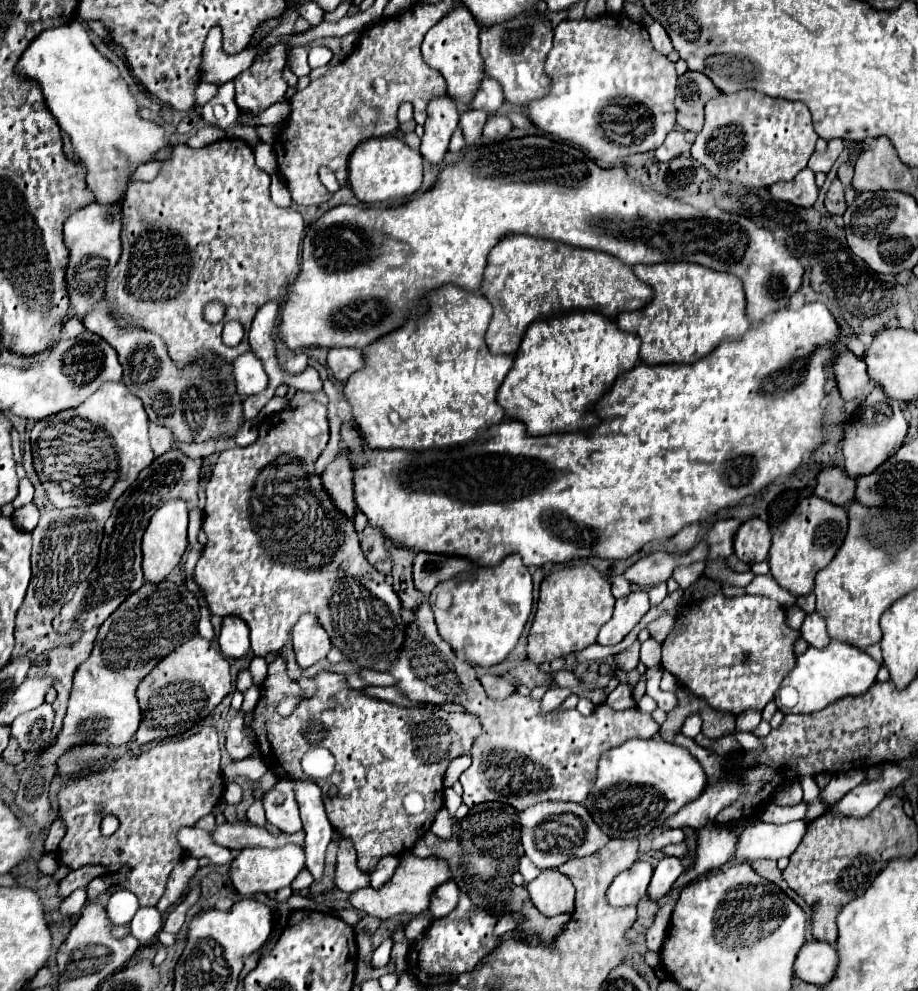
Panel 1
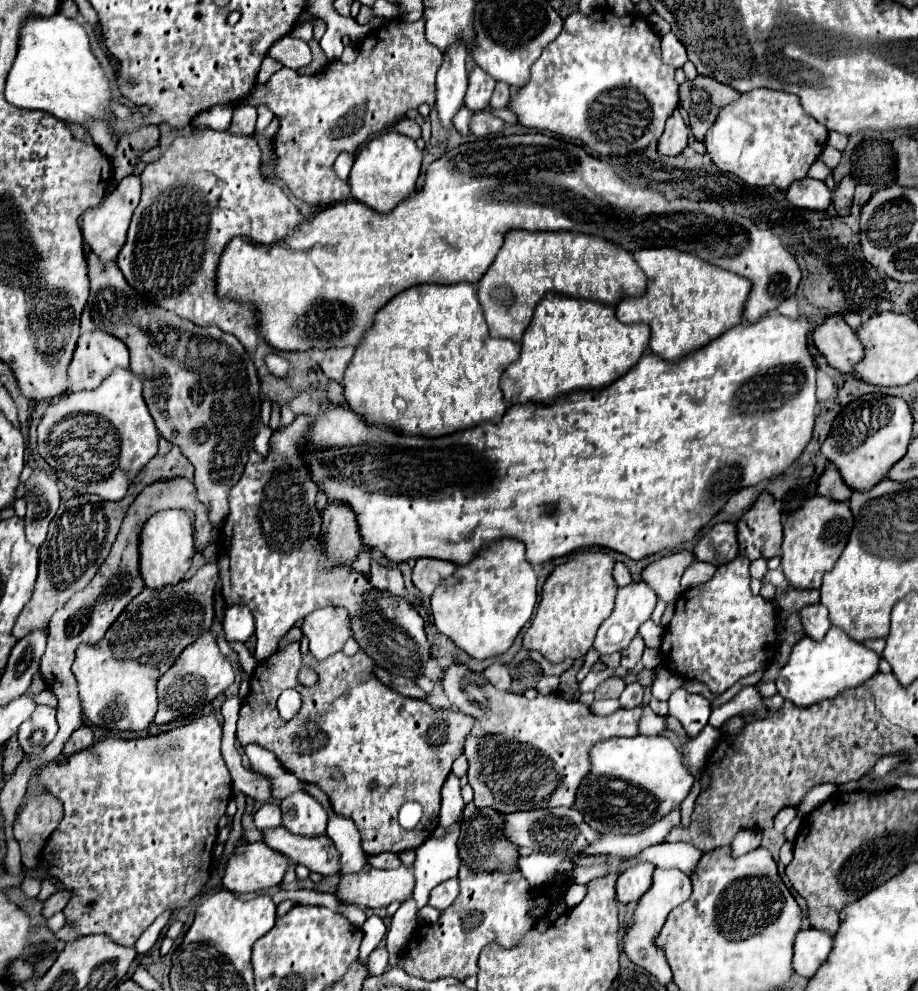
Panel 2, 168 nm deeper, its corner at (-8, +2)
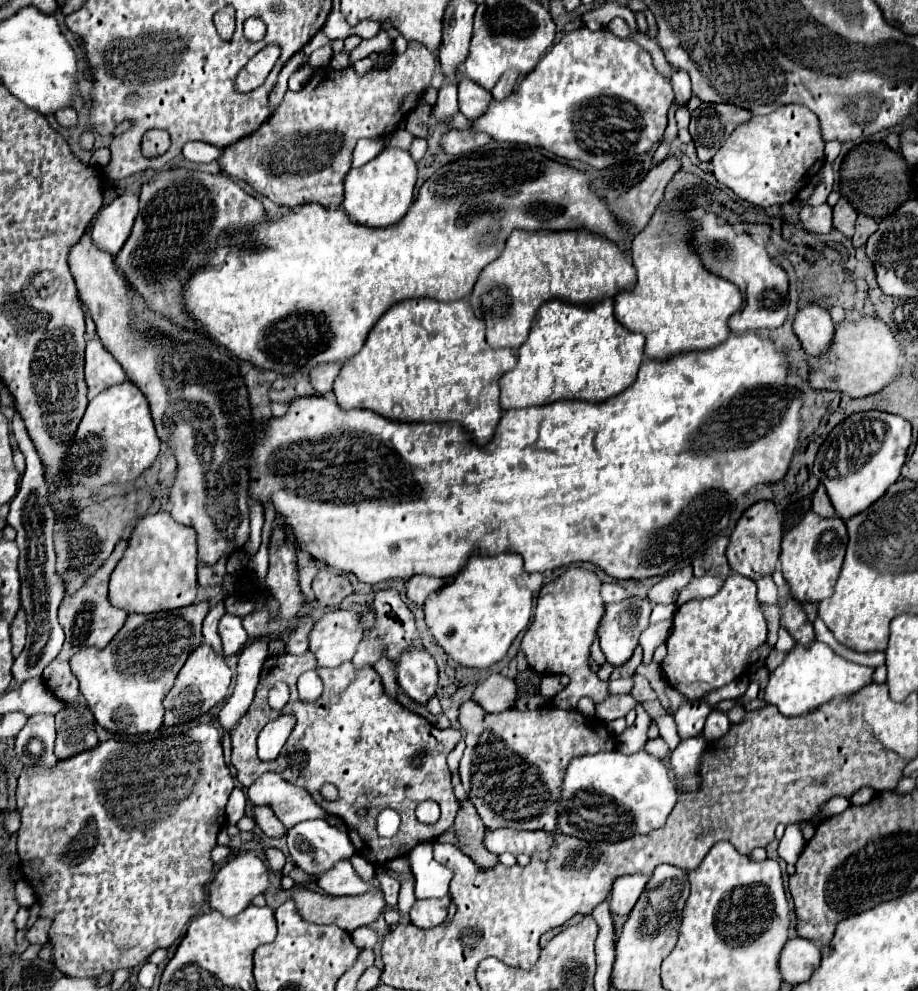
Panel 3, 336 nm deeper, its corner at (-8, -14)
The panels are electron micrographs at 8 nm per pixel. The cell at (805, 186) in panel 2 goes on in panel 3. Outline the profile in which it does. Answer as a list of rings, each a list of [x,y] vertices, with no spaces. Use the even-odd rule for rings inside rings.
[[[828,204],[820,206],[802,206],[800,222],[808,232],[826,234],[832,230],[832,208]]]

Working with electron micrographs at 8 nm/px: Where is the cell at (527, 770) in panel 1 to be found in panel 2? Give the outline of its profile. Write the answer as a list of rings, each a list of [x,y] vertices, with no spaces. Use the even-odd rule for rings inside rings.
[[[452,664],[446,670],[446,676],[442,676],[440,686],[452,708],[470,714],[476,720],[464,748],[468,758],[468,784],[474,788],[474,804],[476,808],[494,808],[500,814],[558,806],[570,808],[574,802],[574,792],[590,768],[588,750],[594,744],[614,736],[636,736],[642,714],[642,706],[638,706],[632,710],[618,710],[610,716],[596,716],[578,700],[566,700],[558,694],[538,694],[534,700],[528,700],[522,694],[496,690],[488,680],[482,678],[482,674],[470,672],[462,664]]]

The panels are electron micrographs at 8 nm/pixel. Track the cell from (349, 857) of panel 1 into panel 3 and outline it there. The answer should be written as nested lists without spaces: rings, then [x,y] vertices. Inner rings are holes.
[[[264,772],[262,776],[258,776],[258,780],[254,780],[254,784],[248,788],[248,798],[252,804],[270,806],[286,828],[292,828],[302,820],[322,818],[330,826],[344,830],[342,820],[330,816],[304,788],[282,780],[282,776],[278,776],[276,772]]]

